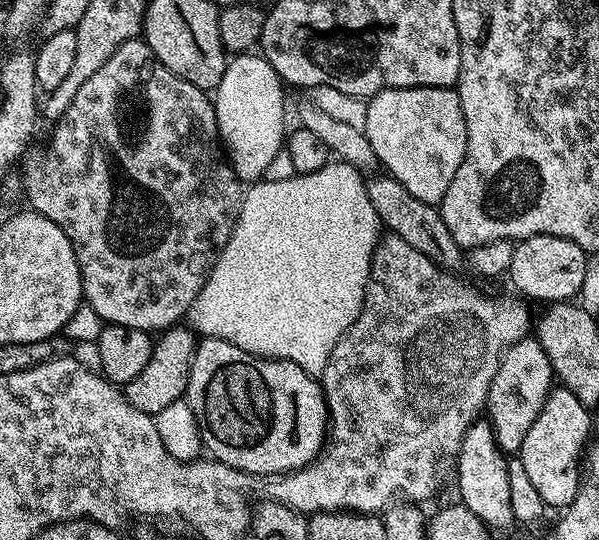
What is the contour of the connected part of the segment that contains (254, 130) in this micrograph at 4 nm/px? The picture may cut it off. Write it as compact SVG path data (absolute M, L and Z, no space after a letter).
M246 52L226 61L223 80L212 95L219 141L229 165L246 184L264 179L271 160L286 145L285 94L281 89L281 77L268 60L260 53Z

